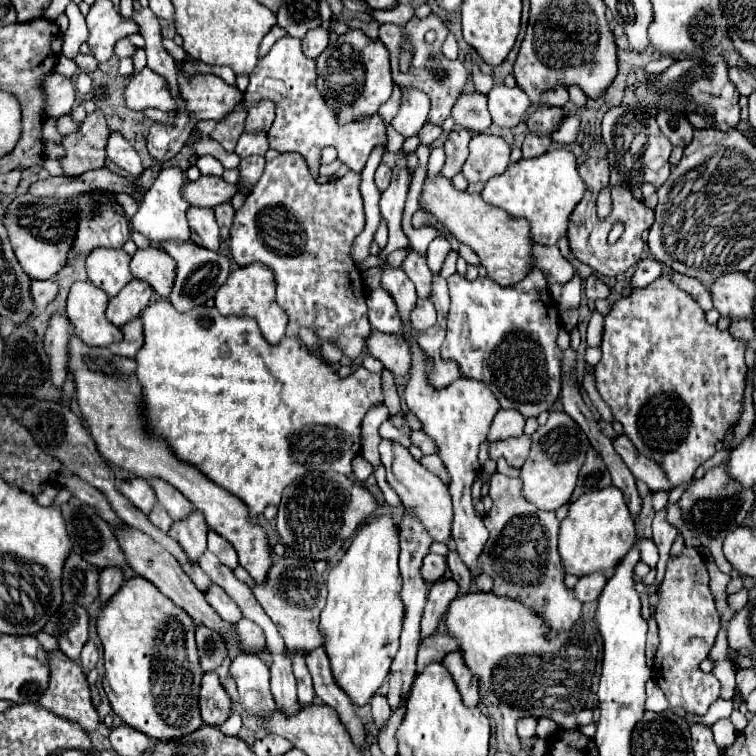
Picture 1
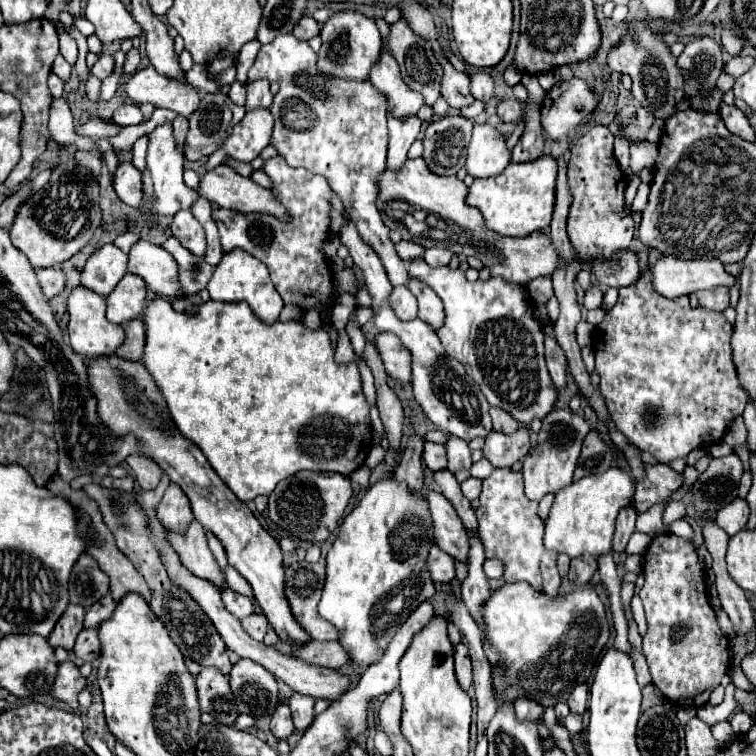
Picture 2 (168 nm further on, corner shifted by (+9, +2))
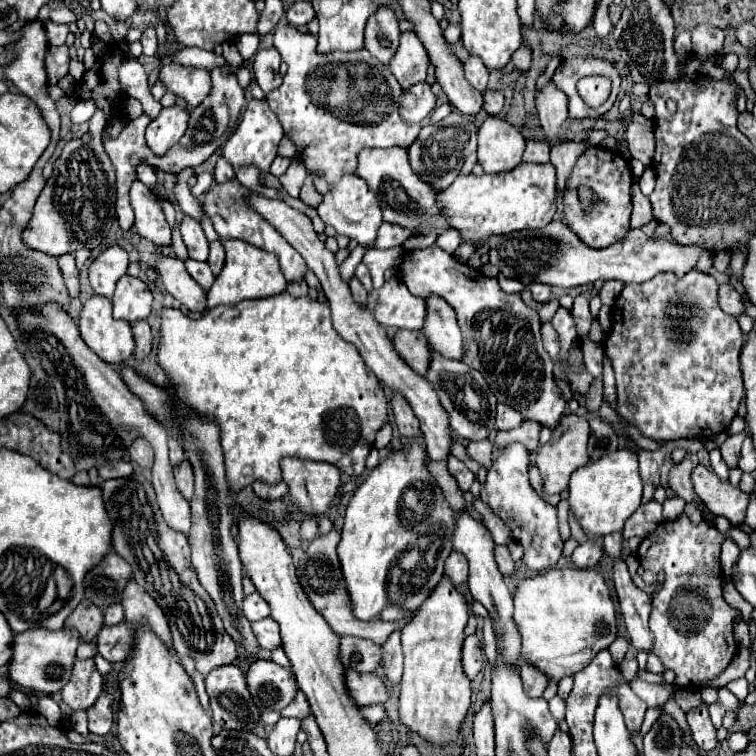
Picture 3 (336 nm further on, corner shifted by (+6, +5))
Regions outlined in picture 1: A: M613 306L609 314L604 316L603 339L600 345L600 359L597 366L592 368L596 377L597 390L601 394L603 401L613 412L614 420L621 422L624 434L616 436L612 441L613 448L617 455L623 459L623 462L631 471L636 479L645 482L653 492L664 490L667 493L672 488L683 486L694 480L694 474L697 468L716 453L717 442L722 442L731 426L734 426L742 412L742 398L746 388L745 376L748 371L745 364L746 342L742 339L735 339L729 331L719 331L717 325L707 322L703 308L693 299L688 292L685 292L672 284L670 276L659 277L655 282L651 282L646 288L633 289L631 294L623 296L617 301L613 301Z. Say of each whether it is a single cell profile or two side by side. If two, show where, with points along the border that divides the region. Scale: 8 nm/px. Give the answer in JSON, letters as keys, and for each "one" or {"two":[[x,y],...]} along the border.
{"A":{"two":[[624,433],[638,451],[649,457],[662,470],[667,483],[672,487]]}}

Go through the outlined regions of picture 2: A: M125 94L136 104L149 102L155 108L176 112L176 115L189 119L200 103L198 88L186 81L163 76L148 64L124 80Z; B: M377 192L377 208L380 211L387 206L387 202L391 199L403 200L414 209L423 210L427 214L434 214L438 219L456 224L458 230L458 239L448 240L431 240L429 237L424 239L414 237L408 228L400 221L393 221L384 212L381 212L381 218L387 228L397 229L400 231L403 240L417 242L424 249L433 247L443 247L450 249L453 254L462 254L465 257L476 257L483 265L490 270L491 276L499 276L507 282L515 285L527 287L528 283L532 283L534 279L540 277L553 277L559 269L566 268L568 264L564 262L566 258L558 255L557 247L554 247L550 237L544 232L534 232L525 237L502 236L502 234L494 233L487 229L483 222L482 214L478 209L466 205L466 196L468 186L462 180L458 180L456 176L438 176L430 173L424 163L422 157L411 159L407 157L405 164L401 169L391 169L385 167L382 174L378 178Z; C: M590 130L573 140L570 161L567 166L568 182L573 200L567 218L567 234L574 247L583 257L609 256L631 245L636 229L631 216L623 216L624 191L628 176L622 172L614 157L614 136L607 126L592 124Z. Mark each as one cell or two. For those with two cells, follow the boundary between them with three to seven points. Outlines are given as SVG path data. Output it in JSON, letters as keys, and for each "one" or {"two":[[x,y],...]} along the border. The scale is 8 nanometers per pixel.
{"A":"one","B":"one","C":"one"}

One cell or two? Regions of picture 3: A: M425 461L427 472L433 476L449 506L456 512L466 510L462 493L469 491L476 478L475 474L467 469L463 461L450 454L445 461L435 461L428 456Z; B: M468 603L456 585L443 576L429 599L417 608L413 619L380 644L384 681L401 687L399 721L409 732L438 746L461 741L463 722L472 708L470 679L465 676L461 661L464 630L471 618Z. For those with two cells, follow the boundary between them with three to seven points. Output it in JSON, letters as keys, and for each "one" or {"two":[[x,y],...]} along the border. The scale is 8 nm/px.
{"A":{"two":[[445,461],[446,467],[462,492]]},"B":{"two":[[402,628],[399,637],[403,655],[400,684]]}}

